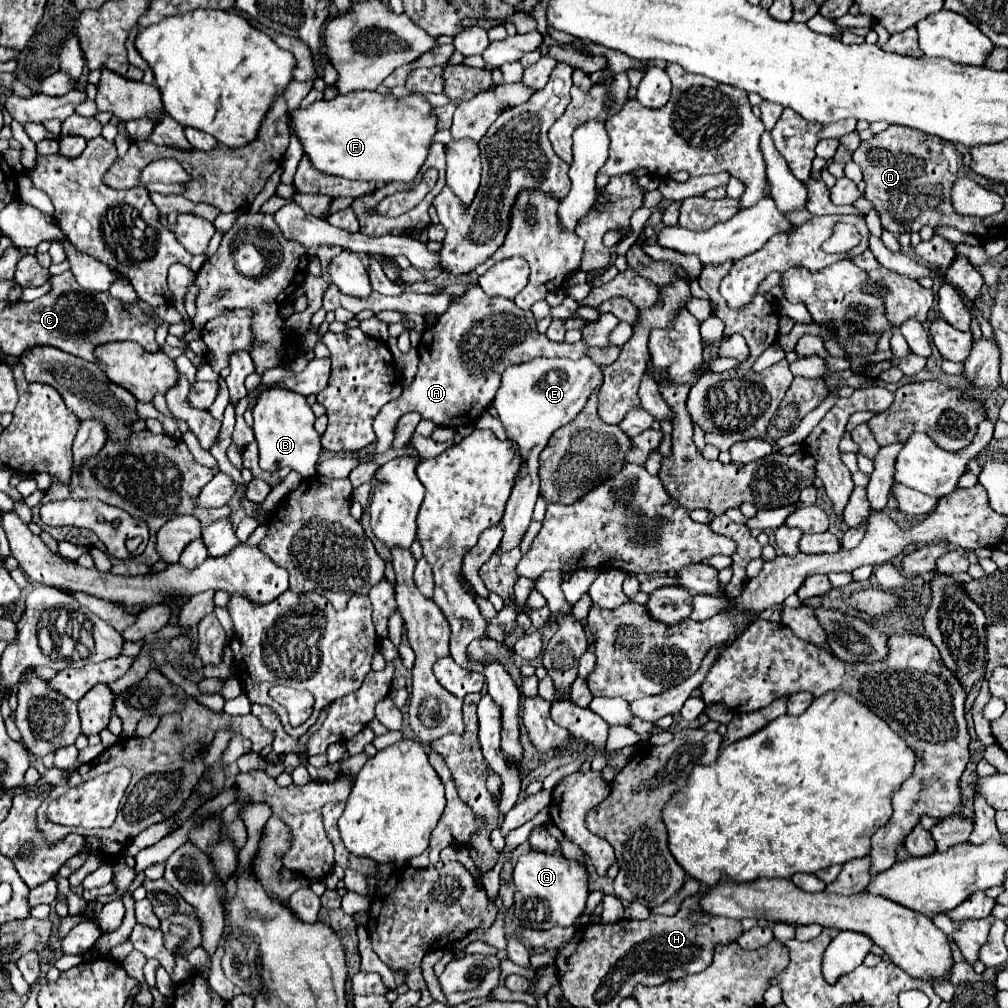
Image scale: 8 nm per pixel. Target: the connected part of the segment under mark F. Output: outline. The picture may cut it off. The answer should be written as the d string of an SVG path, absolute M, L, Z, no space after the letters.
M355 91L347 95L337 95L327 101L321 99L307 109L289 111L289 133L293 133L301 145L303 153L309 157L311 165L327 175L339 175L345 179L361 179L361 181L381 181L381 183L413 183L419 173L423 161L427 159L431 137L437 131L435 115L431 113L431 105L423 95L409 95L397 99L395 95L379 95L375 91Z

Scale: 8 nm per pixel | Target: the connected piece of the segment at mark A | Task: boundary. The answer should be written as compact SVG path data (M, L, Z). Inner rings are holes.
M469 283L467 287L469 287L467 293L463 297L457 297L455 303L447 309L447 313L441 315L431 329L423 331L423 339L417 347L419 371L411 387L405 389L399 399L387 403L379 411L373 423L377 435L373 453L364 458L341 458L339 455L334 455L317 464L318 475L329 479L347 478L351 470L359 464L368 462L371 457L391 449L397 421L409 411L419 411L423 419L431 419L441 427L471 425L481 415L481 411L485 411L487 405L495 399L501 375L509 365L525 363L535 357L579 359L583 357L583 353L591 353L591 359L595 359L595 363L599 365L611 365L621 353L619 347L587 349L583 341L571 345L553 343L535 329L535 317L531 311L519 309L513 301L505 297L487 297L477 283ZM429 333L431 333L431 343L429 343Z

